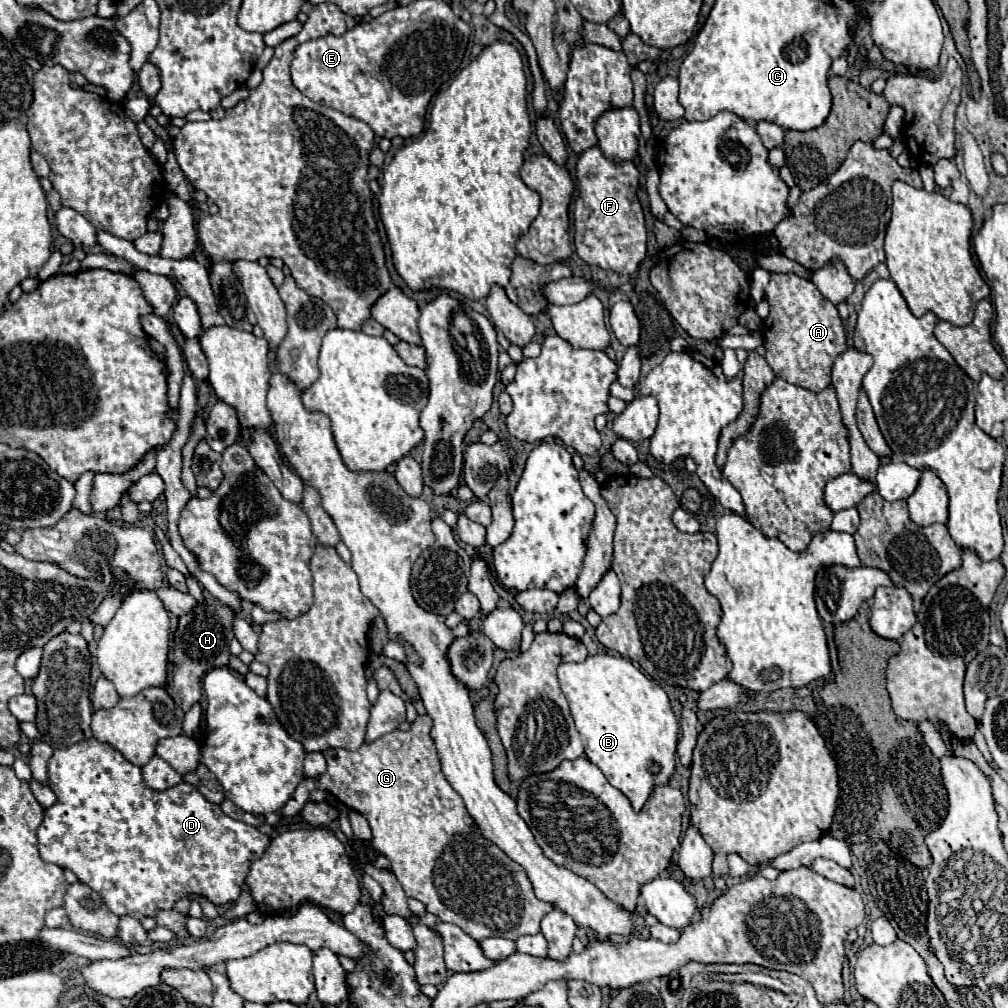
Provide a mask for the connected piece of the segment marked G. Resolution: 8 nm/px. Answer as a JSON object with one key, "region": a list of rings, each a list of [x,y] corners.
{"region":[[[418,715],[412,729],[394,729],[380,739],[362,745],[358,751],[328,749],[324,753],[328,769],[318,779],[304,779],[292,799],[282,809],[282,815],[294,817],[302,811],[312,789],[330,791],[348,809],[358,811],[366,817],[372,829],[372,847],[392,863],[392,873],[404,887],[408,897],[426,903],[426,909],[438,915],[446,923],[460,925],[470,937],[482,941],[486,937],[518,939],[520,935],[540,933],[540,921],[554,905],[540,901],[526,877],[526,871],[512,861],[500,847],[482,837],[482,831],[468,815],[462,797],[446,781],[440,765],[438,751],[430,737],[432,719]]]}

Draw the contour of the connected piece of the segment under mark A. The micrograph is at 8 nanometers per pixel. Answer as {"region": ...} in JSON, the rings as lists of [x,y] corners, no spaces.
{"region":[[[772,273],[764,297],[770,303],[770,315],[762,325],[764,357],[774,375],[804,389],[822,391],[830,385],[830,369],[836,355],[848,347],[836,305],[826,301],[808,279],[794,273]]]}

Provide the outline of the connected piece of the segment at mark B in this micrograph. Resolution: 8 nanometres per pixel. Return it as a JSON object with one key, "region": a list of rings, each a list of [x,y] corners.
{"region":[[[608,653],[588,655],[580,663],[560,663],[558,679],[570,703],[584,755],[640,811],[652,787],[668,783],[676,765],[678,719],[668,695],[628,659]]]}

